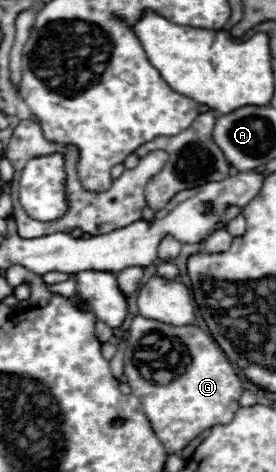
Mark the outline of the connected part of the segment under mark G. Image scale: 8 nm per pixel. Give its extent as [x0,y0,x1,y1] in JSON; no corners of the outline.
[124,316,242,454]

